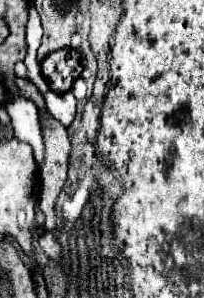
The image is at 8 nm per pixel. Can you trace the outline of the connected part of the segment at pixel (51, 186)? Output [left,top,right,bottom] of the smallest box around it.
[39,112,69,228]

